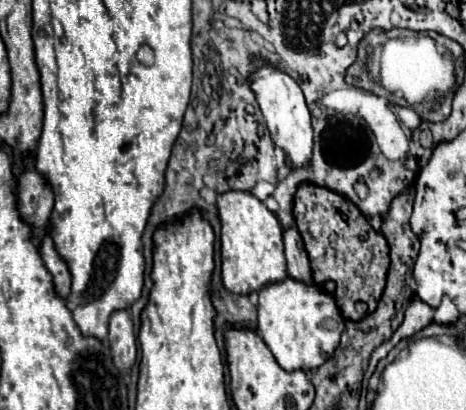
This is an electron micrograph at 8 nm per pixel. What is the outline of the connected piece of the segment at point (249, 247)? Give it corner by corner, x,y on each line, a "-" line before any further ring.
227,190
217,194
217,214
221,220
221,280
229,292
247,294
261,290
269,282
287,276
283,254
283,228
275,214
249,192

